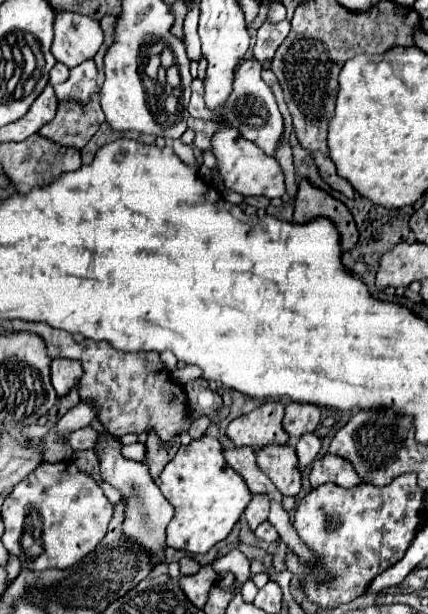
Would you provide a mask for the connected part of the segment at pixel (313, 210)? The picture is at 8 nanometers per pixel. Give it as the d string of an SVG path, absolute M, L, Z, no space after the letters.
M302 179L296 193L296 209L294 209L294 221L306 223L314 217L328 217L334 221L334 225L340 231L340 243L342 251L350 251L358 241L358 229L352 219L352 213L344 203L328 195L326 191L314 187L308 179Z

